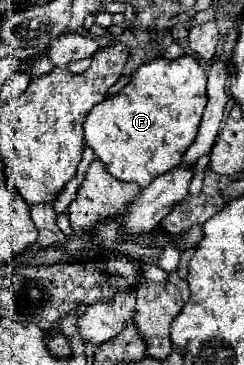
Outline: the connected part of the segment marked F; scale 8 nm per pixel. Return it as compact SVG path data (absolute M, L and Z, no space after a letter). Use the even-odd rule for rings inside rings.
M182 56L176 60L154 58L150 62L144 62L134 72L132 82L120 94L106 98L88 112L84 120L84 138L86 144L94 148L96 158L106 166L106 170L114 178L122 182L136 182L140 188L146 188L156 176L180 164L184 150L188 150L188 146L196 138L204 106L206 106L206 70L196 58L192 56Z

